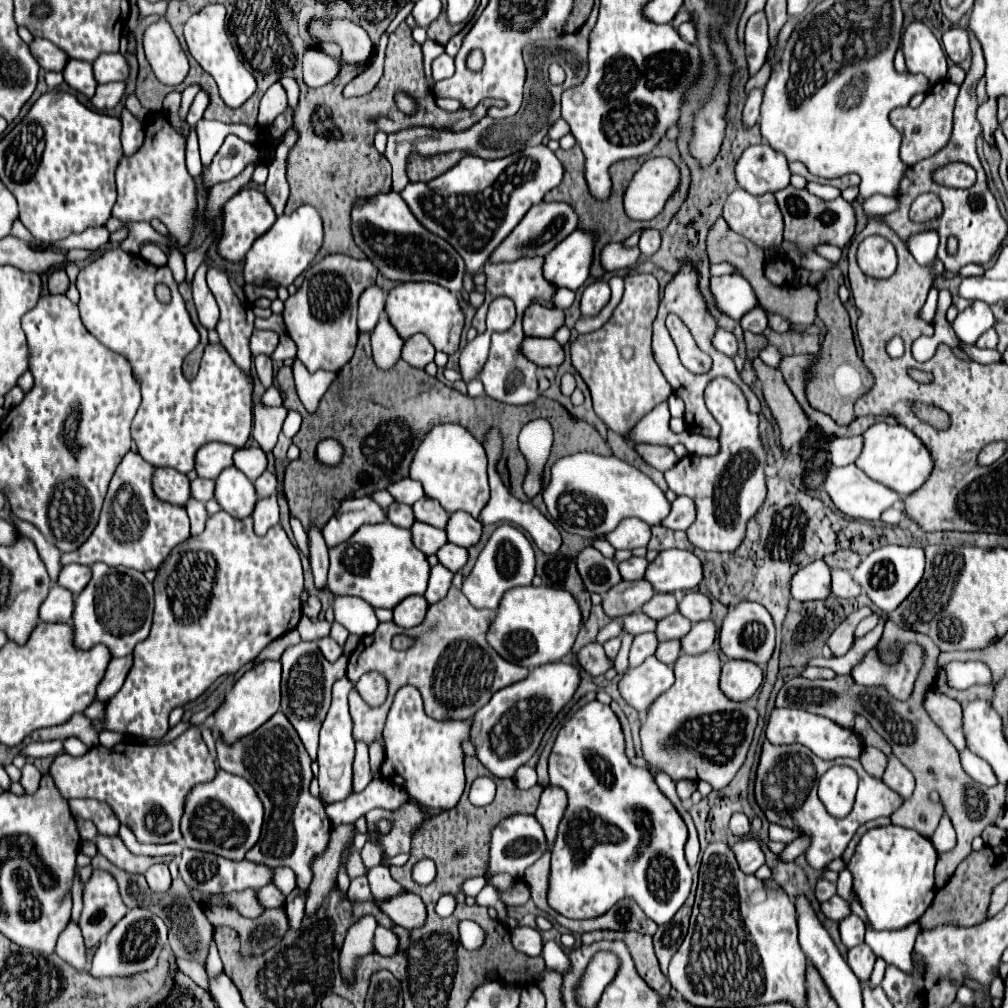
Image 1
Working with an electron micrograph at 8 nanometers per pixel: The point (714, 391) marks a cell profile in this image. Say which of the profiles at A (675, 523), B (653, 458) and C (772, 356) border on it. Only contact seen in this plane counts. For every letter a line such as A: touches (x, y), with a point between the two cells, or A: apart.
A: touches (695, 509)
B: touches (672, 467)
C: apart

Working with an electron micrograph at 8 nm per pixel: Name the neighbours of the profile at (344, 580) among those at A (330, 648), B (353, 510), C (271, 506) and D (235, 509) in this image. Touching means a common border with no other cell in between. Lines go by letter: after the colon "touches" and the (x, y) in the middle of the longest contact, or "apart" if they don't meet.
A: apart
B: touches (357, 530)
C: apart
D: apart

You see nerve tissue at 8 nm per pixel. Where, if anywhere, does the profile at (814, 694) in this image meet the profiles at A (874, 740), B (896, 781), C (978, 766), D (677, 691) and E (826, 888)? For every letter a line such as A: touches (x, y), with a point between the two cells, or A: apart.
A: touches (873, 729)
B: touches (907, 769)
C: touches (971, 776)
D: apart
E: apart

